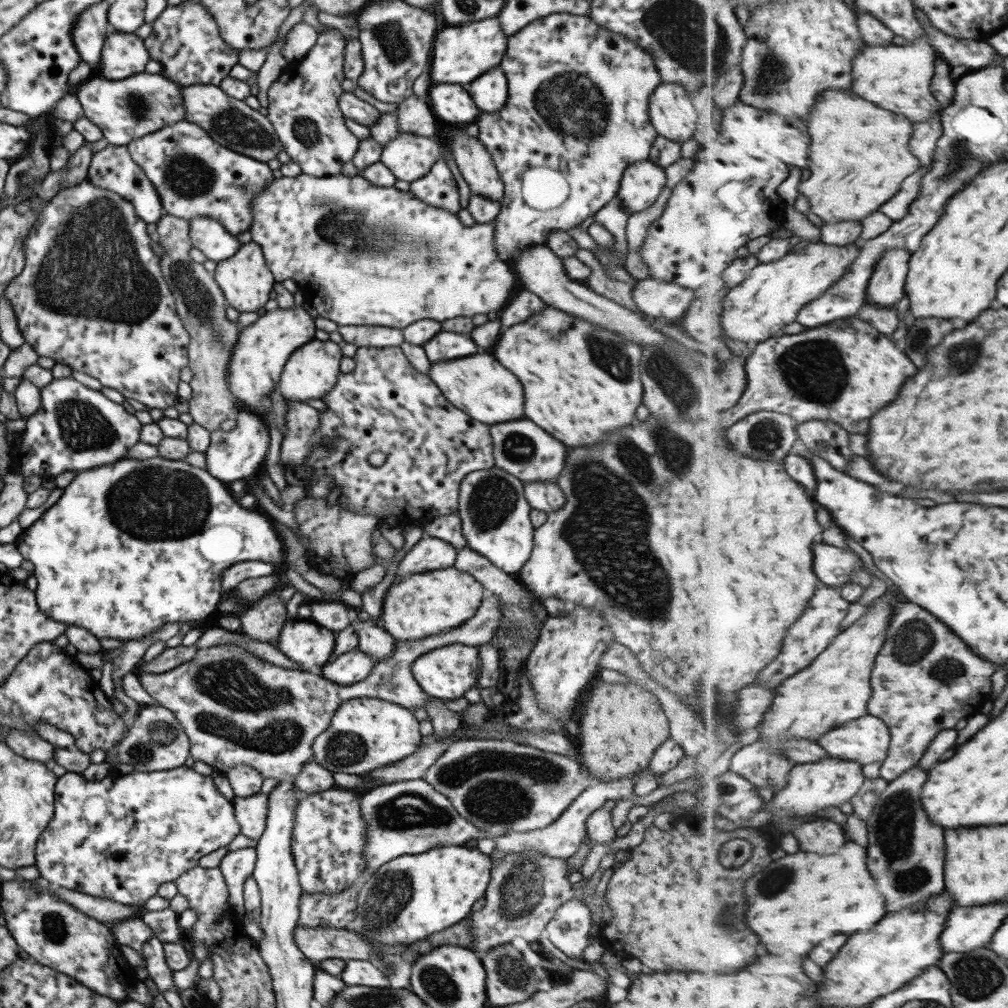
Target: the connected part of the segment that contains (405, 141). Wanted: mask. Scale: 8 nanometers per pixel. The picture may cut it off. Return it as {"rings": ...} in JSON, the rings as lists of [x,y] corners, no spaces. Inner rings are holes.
{"rings":[[[399,132],[382,150],[380,162],[396,180],[412,183],[429,173],[441,158],[438,137]]]}

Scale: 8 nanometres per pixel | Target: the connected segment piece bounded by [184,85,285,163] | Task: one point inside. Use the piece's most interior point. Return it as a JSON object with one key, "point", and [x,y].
{"point":[229,121]}

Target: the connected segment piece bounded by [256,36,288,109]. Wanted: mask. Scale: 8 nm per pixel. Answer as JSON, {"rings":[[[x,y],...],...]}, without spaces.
{"rings":[[[286,36],[274,42],[274,45],[272,45],[272,47],[268,49],[268,53],[266,53],[264,65],[256,72],[258,74],[258,86],[260,88],[256,97],[264,109],[267,109],[269,105],[268,92],[270,85],[272,85],[273,82],[277,80],[278,76],[285,71],[288,64],[284,55],[280,53],[282,46],[284,46],[284,40],[286,40]]]}

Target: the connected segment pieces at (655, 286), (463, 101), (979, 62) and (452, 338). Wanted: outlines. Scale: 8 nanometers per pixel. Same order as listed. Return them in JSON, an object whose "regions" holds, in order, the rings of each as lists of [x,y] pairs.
{"regions":[[[[648,278],[639,280],[631,295],[641,313],[658,320],[674,318],[677,322],[687,312],[698,293],[678,284]]],[[[461,84],[432,85],[428,102],[438,122],[462,126],[474,123],[482,113]]],[[[916,10],[916,18],[924,25],[926,34],[932,46],[939,52],[939,56],[948,61],[952,67],[967,66],[969,71],[979,71],[1004,57],[989,41],[961,39],[946,34],[933,25],[923,10]]],[[[444,331],[438,332],[434,338],[424,344],[423,348],[431,364],[454,360],[454,358],[464,358],[464,356],[478,352],[476,344],[468,336]]]]}

